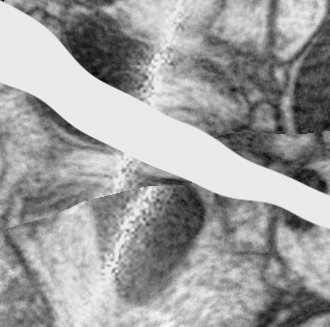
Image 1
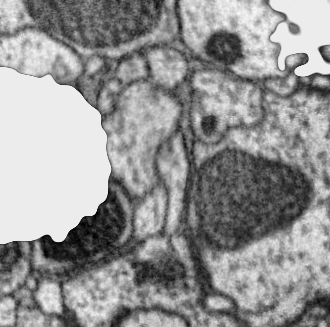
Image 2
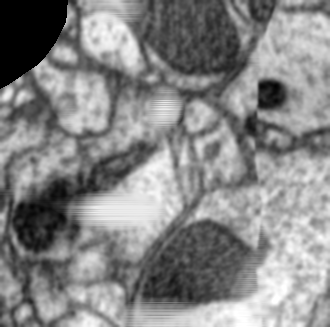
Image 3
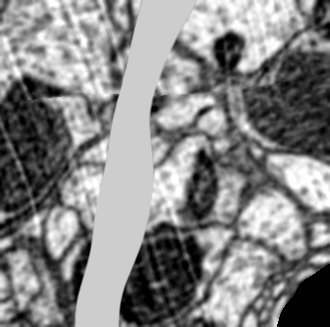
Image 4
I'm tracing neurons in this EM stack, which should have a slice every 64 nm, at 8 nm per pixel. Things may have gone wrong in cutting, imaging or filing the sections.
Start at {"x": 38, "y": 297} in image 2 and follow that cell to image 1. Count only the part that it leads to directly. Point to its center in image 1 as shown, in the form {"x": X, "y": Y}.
{"x": 53, "y": 6}

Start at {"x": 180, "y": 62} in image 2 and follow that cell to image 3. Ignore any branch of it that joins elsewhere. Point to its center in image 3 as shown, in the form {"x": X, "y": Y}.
{"x": 221, "y": 158}

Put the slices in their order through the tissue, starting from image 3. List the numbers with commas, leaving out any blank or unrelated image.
3, 4, 1, 2

